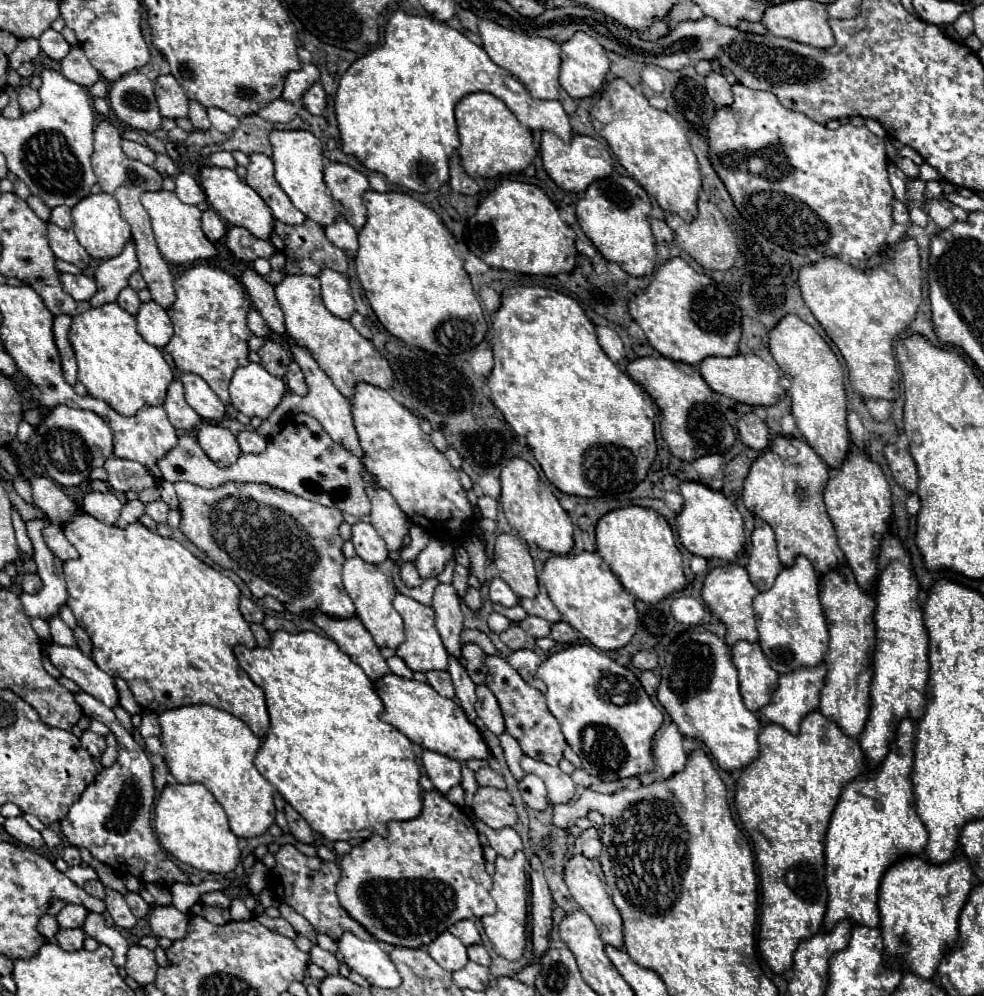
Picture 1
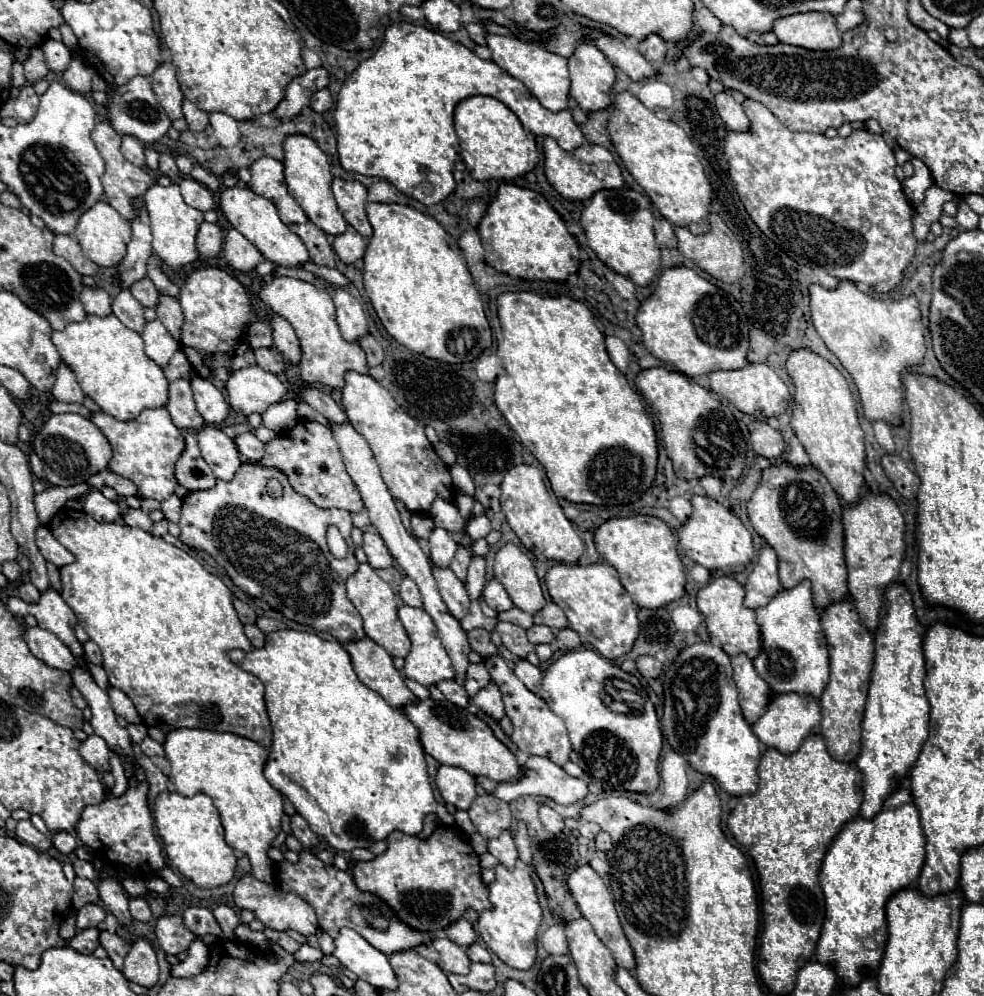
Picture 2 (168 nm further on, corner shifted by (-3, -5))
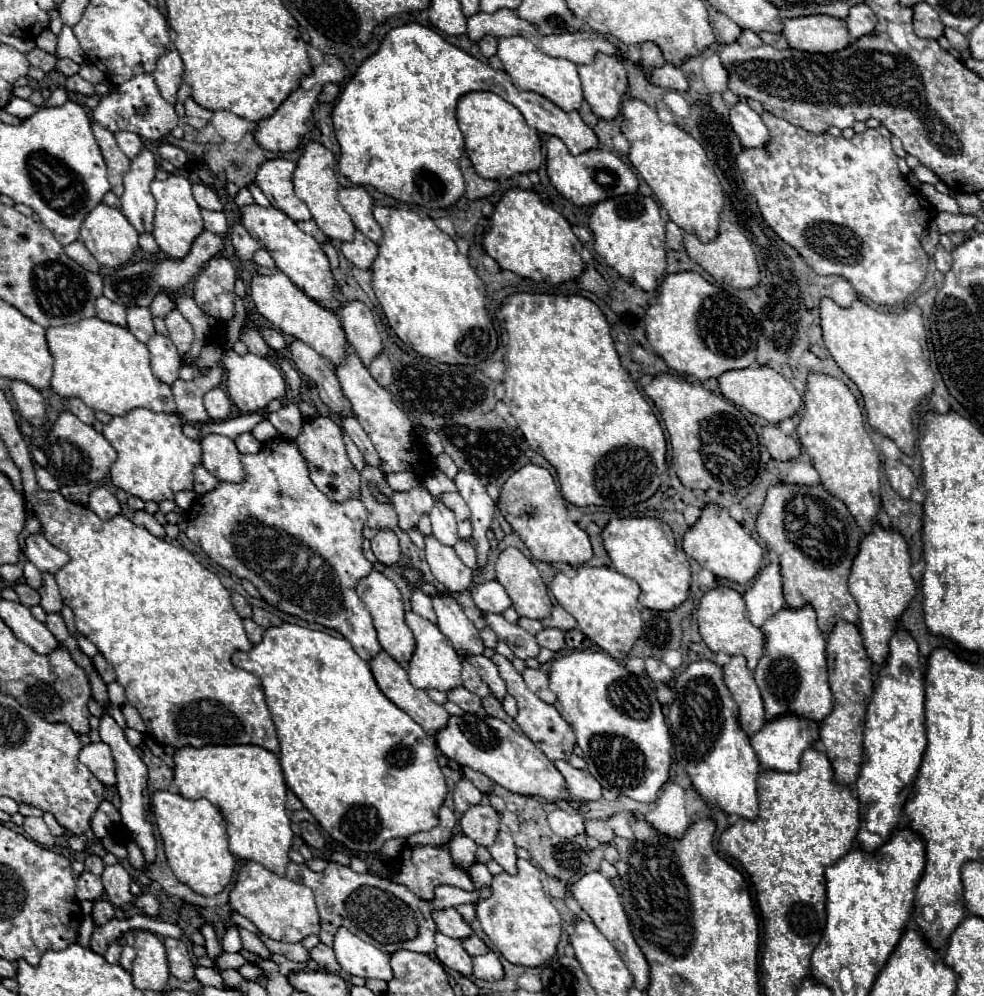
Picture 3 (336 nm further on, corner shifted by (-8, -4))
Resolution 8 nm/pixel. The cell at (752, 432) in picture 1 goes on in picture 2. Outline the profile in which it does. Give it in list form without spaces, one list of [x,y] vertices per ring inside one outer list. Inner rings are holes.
[[[749,422],[749,438],[753,450],[765,458],[777,458],[785,452],[785,442],[779,430],[773,430],[767,422]]]

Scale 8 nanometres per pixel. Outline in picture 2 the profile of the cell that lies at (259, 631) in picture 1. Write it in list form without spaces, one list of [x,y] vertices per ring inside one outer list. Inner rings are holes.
[[[245,624],[245,636],[251,640],[251,644],[255,648],[263,646],[263,642],[265,642],[265,634],[255,624]]]

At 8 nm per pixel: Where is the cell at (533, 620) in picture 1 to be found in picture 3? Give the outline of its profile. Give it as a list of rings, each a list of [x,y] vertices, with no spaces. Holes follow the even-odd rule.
[[[542,629],[536,635],[536,641],[540,647],[546,647],[550,651],[560,651],[564,647],[564,631],[560,629]]]

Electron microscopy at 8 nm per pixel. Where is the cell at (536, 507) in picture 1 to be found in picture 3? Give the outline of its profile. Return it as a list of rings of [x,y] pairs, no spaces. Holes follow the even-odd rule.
[[[530,463],[512,473],[500,491],[498,509],[512,525],[512,531],[518,533],[518,537],[524,541],[534,559],[546,563],[562,561],[574,567],[592,559],[590,539],[586,531],[582,531],[574,521],[570,521],[566,501],[560,495],[554,477],[548,473],[548,469]]]

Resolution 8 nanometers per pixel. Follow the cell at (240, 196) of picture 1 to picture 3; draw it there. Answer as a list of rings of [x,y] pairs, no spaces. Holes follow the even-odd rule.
[[[256,203],[244,205],[240,209],[240,221],[248,229],[248,233],[254,239],[258,239],[260,245],[274,257],[276,267],[284,275],[288,275],[302,291],[306,291],[308,297],[316,299],[320,305],[324,305],[332,311],[338,311],[338,303],[332,297],[332,293],[336,289],[336,281],[334,281],[334,275],[330,271],[328,257],[324,255],[322,245],[314,237],[300,231],[296,227],[296,223],[276,207],[260,207]]]

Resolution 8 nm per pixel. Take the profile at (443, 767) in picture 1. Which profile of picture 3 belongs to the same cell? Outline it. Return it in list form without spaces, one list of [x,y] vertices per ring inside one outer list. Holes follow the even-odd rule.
[[[462,777],[456,783],[456,789],[454,789],[454,811],[458,815],[464,813],[470,805],[478,805],[480,799],[482,799],[482,793],[472,785],[472,781]]]

